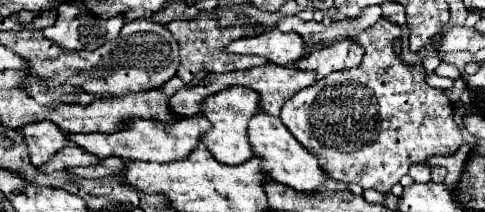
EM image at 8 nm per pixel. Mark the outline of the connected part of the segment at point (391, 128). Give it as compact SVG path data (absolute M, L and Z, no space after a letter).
M379 19L375 25L363 33L351 37L351 41L361 41L365 55L359 67L349 71L337 71L317 81L315 85L299 91L281 109L283 125L293 133L293 137L315 153L319 167L329 173L331 179L343 183L359 183L363 189L375 189L387 193L407 169L415 163L425 163L433 155L453 155L463 145L463 135L453 119L451 101L441 89L433 89L425 83L423 65L407 65L393 51L393 39L401 35L401 27Z

